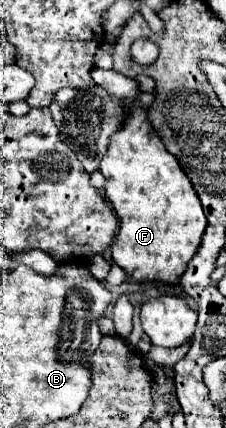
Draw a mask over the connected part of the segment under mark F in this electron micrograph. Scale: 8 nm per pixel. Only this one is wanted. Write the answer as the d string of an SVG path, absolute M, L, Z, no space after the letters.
M94 69L92 79L102 85L114 99L122 103L126 109L126 117L120 125L120 129L110 137L108 151L100 161L100 173L106 177L106 199L112 203L116 217L120 221L120 229L116 235L116 241L112 241L110 251L112 259L136 281L164 281L164 283L176 283L180 275L184 273L188 261L194 257L202 233L206 229L206 217L200 205L200 199L194 191L192 181L180 167L178 159L164 147L162 137L156 133L156 129L148 121L148 111L140 107L138 93L140 87L136 79L124 77L122 73L114 69Z

